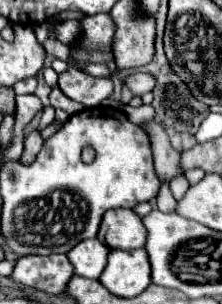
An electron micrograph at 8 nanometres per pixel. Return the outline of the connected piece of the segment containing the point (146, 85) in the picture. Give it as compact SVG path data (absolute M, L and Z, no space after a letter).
M135 72L133 78L127 78L127 86L137 94L145 94L145 92L151 92L153 86L155 86L155 76L153 74L145 74L145 72Z

